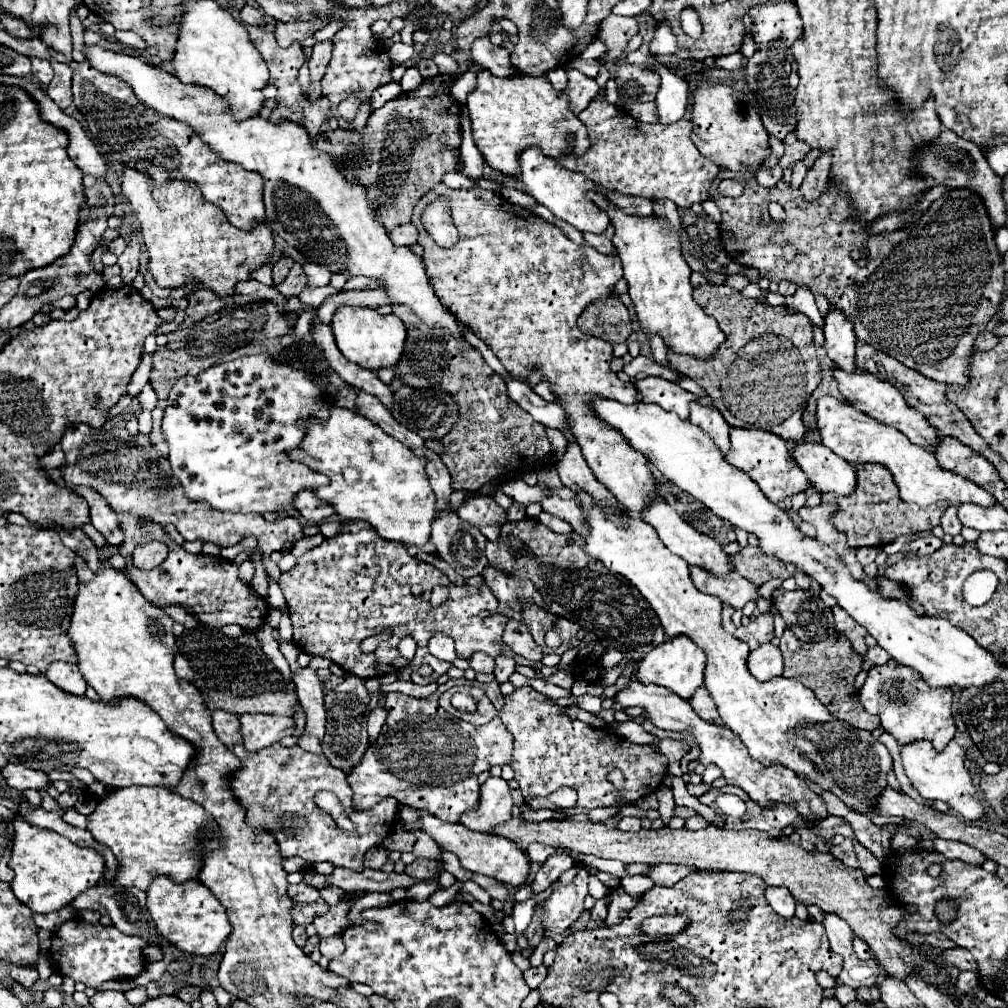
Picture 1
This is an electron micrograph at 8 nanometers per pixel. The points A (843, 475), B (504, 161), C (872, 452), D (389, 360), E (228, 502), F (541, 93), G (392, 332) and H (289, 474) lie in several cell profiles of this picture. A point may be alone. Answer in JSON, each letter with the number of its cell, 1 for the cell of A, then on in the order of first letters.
{"A":1,"B":2,"C":3,"D":4,"E":5,"F":2,"G":4,"H":5}

